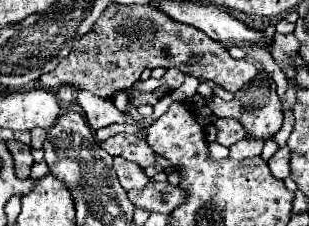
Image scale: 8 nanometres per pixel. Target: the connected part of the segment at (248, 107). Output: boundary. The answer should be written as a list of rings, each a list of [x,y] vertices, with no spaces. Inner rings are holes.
[[[265,71],[257,73],[255,81],[251,81],[247,87],[243,87],[239,93],[235,93],[235,99],[237,101],[223,101],[221,97],[215,95],[215,101],[211,101],[209,109],[217,117],[237,119],[245,129],[245,137],[249,137],[249,139],[271,139],[271,137],[275,137],[275,133],[283,125],[283,111],[281,111],[281,101],[275,93],[275,83],[271,81],[269,73],[265,73]]]

